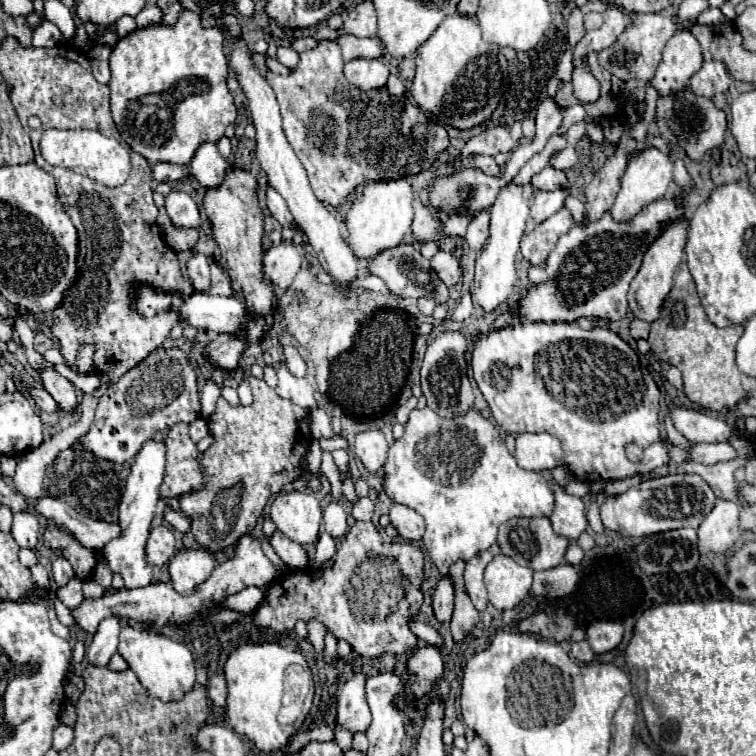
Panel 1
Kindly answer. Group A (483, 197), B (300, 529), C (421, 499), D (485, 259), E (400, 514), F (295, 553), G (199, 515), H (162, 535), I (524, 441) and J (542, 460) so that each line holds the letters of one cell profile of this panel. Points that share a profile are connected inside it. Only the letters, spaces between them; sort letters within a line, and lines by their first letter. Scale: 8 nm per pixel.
A
B
C
D
E
F
G
H
I J

